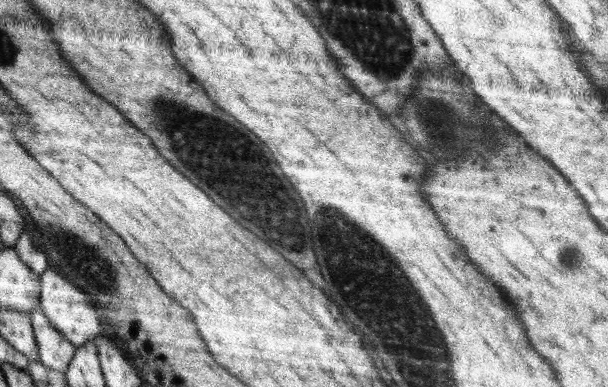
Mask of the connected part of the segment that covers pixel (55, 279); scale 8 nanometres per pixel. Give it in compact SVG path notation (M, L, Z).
M48 268L40 276L39 304L54 329L60 331L76 348L87 341L95 341L102 329L102 323L93 301L56 268Z

